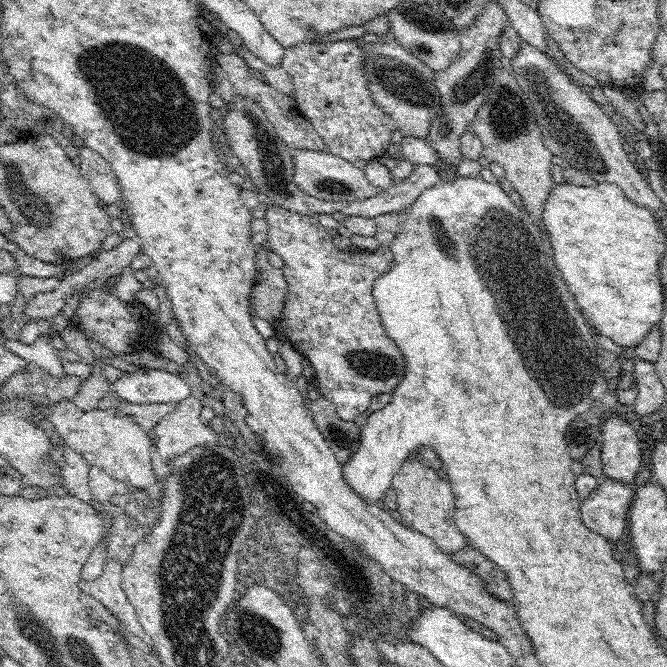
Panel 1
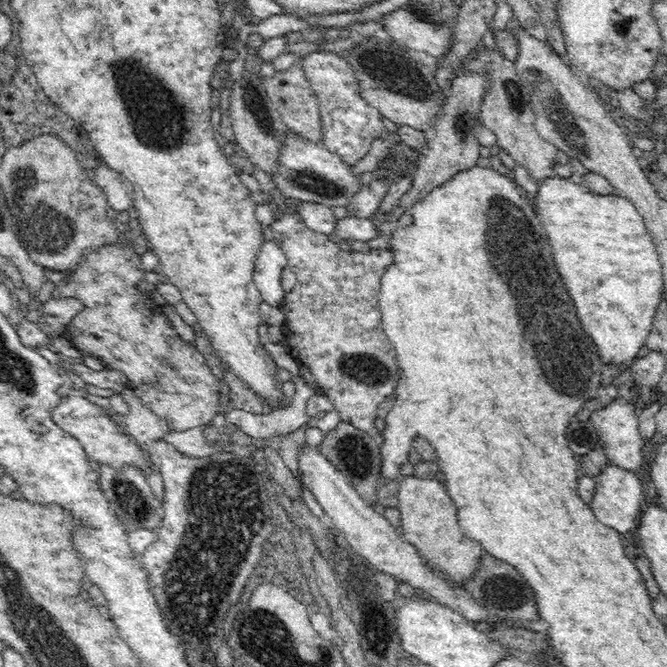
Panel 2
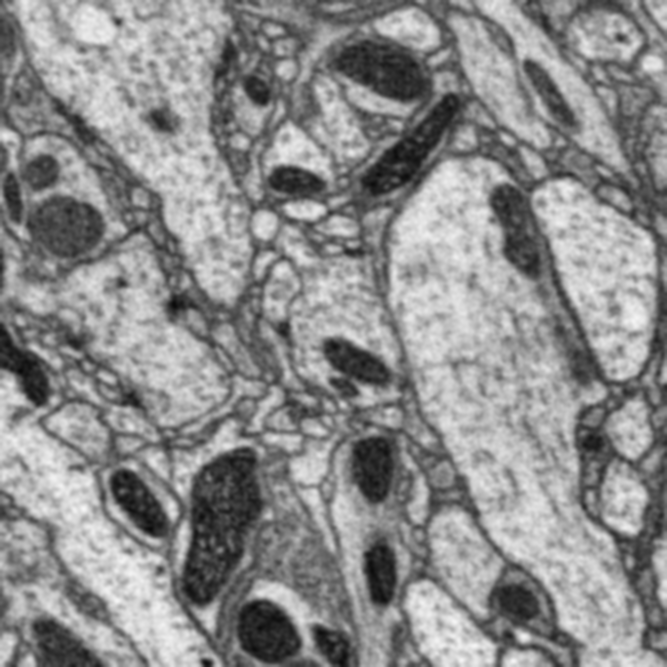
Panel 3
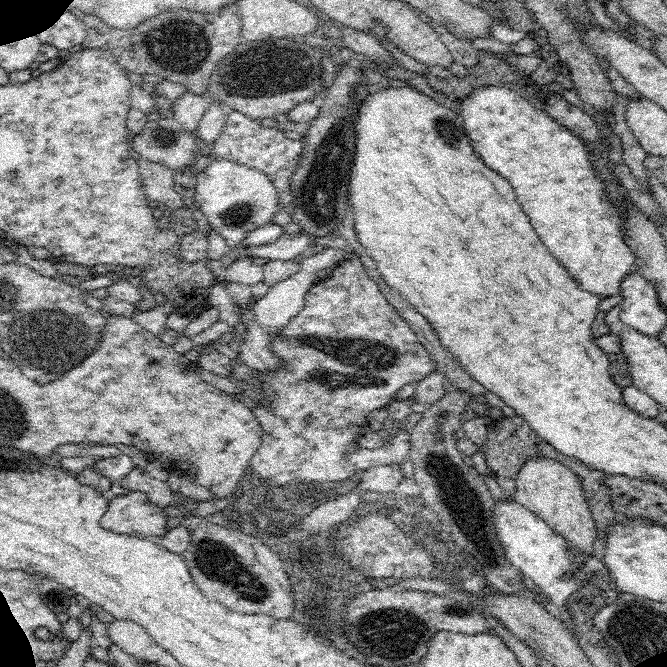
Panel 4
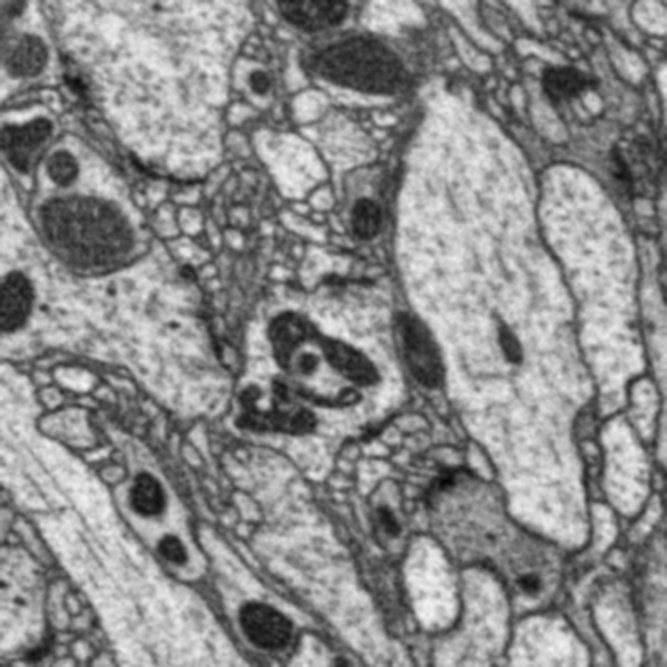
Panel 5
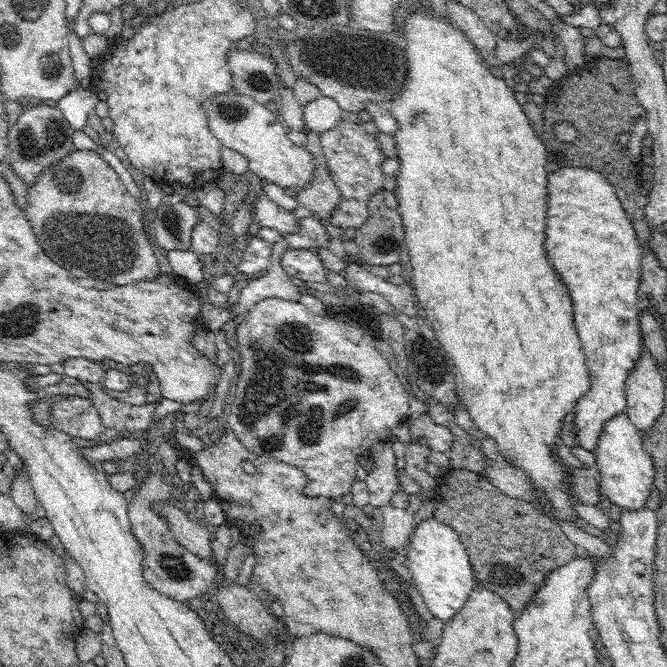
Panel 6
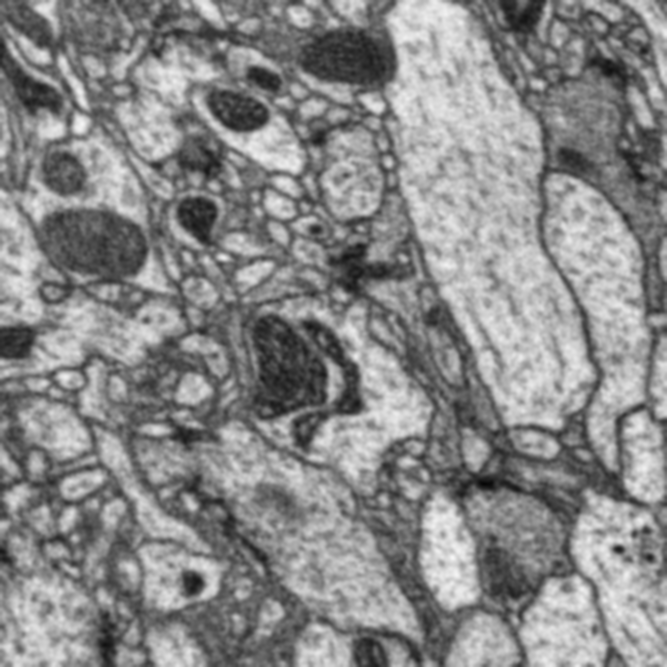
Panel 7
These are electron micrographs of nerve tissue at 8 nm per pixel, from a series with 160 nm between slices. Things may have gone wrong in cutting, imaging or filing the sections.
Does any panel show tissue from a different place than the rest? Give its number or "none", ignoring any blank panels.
none

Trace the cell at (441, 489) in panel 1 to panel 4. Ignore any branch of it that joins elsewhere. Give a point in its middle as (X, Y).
(554, 491)

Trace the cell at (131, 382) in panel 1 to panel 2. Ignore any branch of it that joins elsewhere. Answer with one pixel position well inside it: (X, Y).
(279, 423)

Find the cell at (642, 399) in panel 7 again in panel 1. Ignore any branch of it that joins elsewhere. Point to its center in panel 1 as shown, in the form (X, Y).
(609, 252)

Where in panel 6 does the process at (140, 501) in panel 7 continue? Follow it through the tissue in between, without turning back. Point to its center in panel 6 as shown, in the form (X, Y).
(196, 539)

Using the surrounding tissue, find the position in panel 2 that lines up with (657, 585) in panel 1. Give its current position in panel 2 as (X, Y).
(664, 578)

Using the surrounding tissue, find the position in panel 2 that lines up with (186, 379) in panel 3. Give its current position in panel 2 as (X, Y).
(194, 391)

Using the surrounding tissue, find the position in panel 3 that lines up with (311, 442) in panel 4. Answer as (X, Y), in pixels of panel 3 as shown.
(273, 425)

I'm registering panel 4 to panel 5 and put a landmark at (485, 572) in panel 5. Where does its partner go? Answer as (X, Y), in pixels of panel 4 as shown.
(559, 491)

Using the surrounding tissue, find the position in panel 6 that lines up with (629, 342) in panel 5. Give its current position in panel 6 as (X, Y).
(622, 341)

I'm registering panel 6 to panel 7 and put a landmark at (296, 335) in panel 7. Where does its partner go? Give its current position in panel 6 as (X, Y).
(290, 344)

